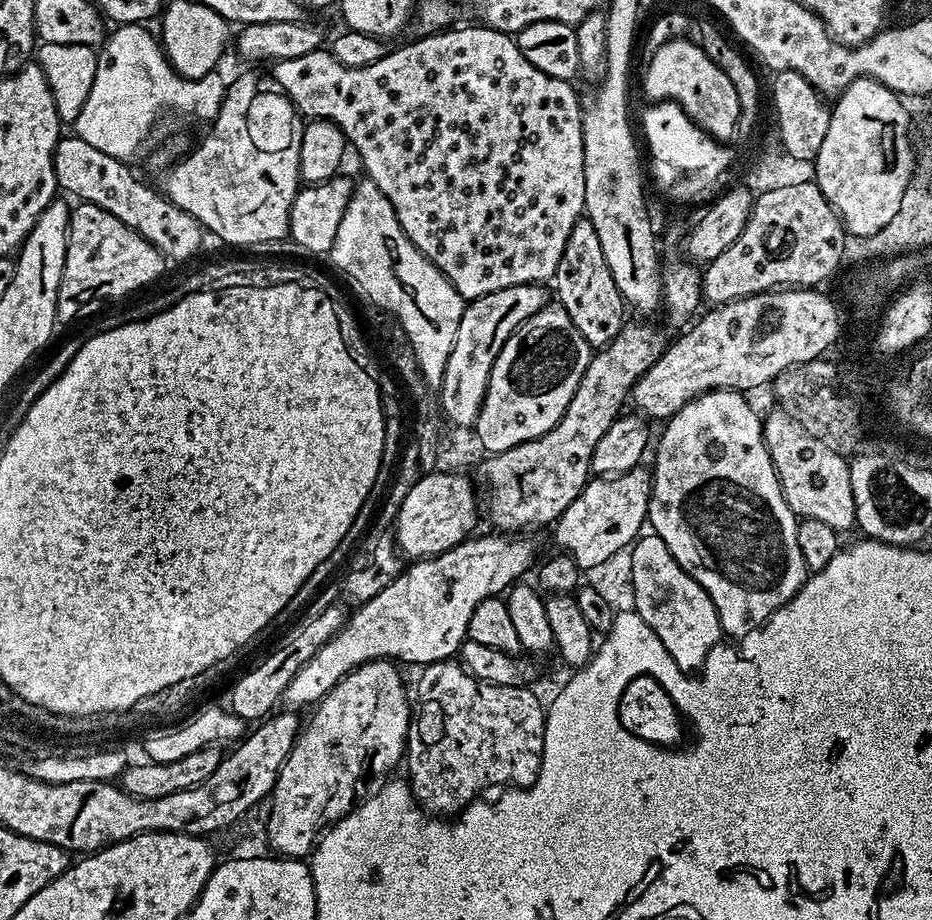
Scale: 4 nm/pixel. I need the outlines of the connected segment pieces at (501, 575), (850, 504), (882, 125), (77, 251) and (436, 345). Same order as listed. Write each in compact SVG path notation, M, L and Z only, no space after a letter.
M492 534L496 536L480 536L463 540L458 546L446 550L437 556L430 556L423 560L412 560L401 571L399 578L390 582L382 594L374 594L365 604L355 609L356 613L349 615L341 628L286 686L282 700L289 709L301 710L309 704L315 706L324 699L324 695L334 687L349 672L367 664L370 660L395 658L397 661L405 660L408 664L433 664L439 660L453 659L459 653L460 647L467 637L467 627L470 626L471 615L475 608L484 599L499 597L507 593L514 584L521 579L520 576L532 563L535 565L536 544L528 534Z
M780 406L774 407L769 416L763 417L764 441L768 447L770 458L774 462L774 470L778 482L782 486L782 494L790 506L790 510L798 518L809 520L818 518L818 522L826 522L837 534L844 534L847 528L856 528L856 507L854 506L854 490L850 486L850 464L843 460L822 437L807 429L798 418L791 417Z
M863 76L850 82L850 86L846 86L846 90L835 97L831 105L826 138L822 138L822 146L818 146L814 161L814 182L832 203L849 234L868 236L882 230L897 213L907 183L911 180L914 148L912 144L908 145L908 112L900 103L902 100L897 93L874 78Z
M80 202L70 212L68 221L68 245L66 246L66 262L64 263L64 278L60 282L58 298L56 299L56 319L72 320L83 308L96 304L99 300L112 300L115 296L128 296L155 285L156 279L164 272L166 258L146 238L142 238L130 226L118 222L114 214L102 210L96 204Z
M361 180L362 182L359 181L355 185L349 205L342 215L330 259L372 299L369 301L375 307L396 315L395 323L405 331L413 344L425 383L429 386L439 386L448 365L450 350L454 346L454 338L458 334L458 322L466 307L465 297L460 296L451 282L413 246L410 238L406 238L394 214L394 206L390 206L386 194L382 194L382 190L378 190L378 186L374 186L372 180Z

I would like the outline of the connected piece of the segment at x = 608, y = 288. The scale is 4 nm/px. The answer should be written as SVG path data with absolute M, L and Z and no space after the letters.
M581 218L574 222L574 230L570 230L570 238L566 238L566 250L562 250L562 258L556 267L554 277L554 296L559 307L570 314L570 322L578 326L578 334L586 338L593 349L604 348L626 323L626 305L624 295L614 286L614 274L610 274L610 266L606 266L606 257L602 255L602 245L594 230L594 222Z

